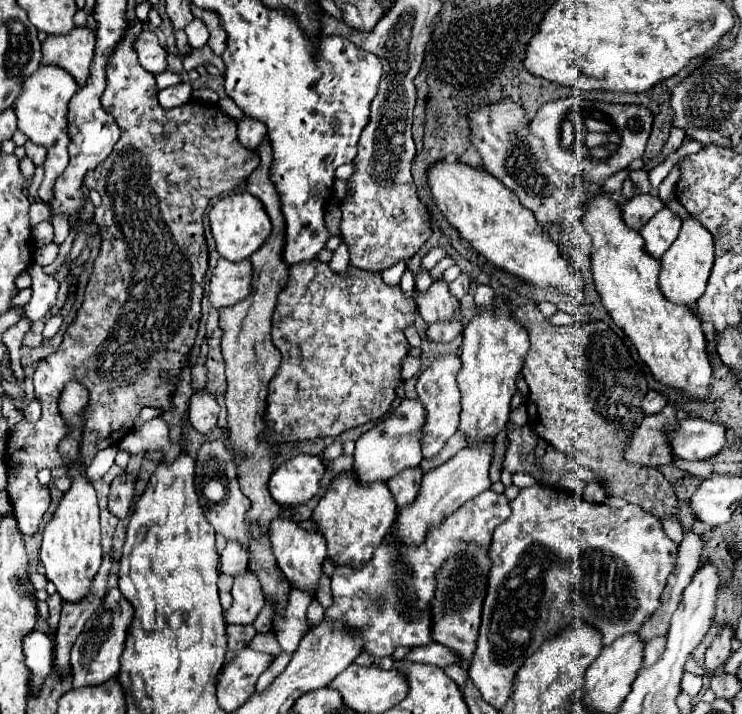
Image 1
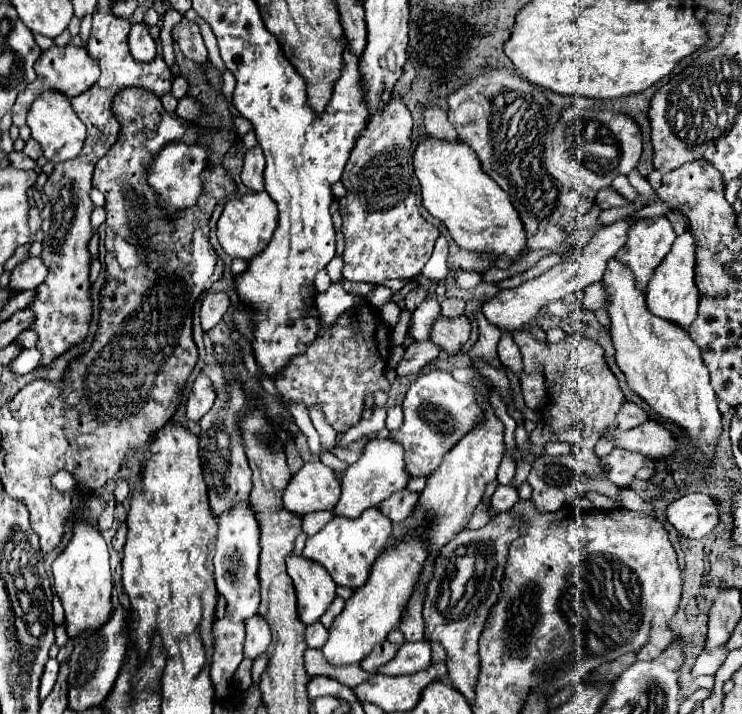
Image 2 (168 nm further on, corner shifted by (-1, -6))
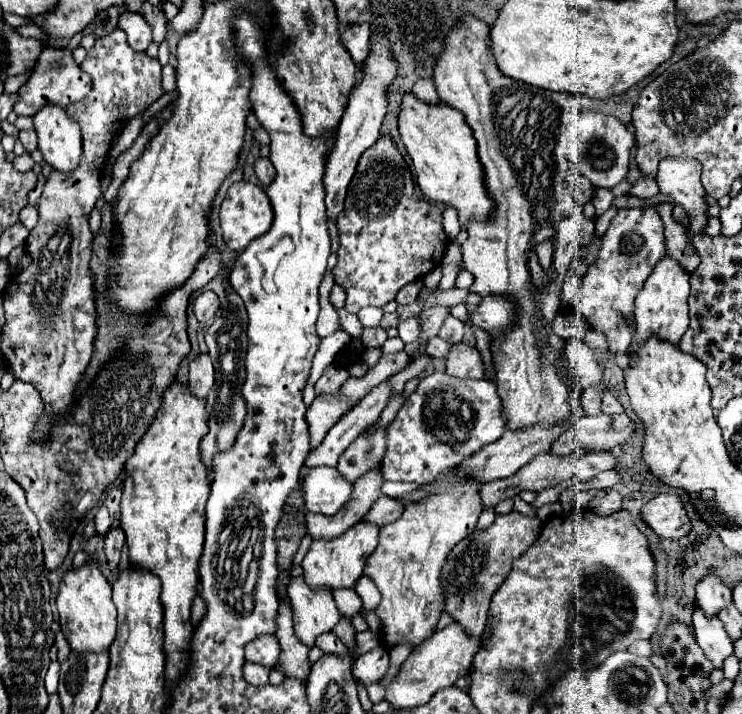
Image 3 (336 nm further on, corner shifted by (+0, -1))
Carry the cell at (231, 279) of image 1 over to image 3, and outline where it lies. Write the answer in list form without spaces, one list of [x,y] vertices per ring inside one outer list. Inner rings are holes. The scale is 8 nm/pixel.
[[[204,291],[202,295],[196,297],[194,301],[194,315],[200,323],[210,323],[216,315],[220,307],[220,301],[218,301],[218,295],[212,293],[212,291]]]

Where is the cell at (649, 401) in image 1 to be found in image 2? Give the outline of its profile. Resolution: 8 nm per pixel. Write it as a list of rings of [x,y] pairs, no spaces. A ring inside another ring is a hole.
[[[627,402],[621,412],[617,414],[617,424],[621,430],[631,430],[631,428],[637,428],[639,424],[647,422],[649,420],[649,414],[639,406],[639,404],[633,404],[633,402]]]

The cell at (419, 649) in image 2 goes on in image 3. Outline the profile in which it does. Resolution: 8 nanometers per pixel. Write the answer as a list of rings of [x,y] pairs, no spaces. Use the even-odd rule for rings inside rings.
[[[376,647],[368,653],[362,653],[358,655],[358,659],[352,663],[352,675],[364,685],[372,685],[372,683],[378,683],[384,673],[388,671],[388,665],[390,665],[390,659],[388,659],[388,653],[384,647]]]

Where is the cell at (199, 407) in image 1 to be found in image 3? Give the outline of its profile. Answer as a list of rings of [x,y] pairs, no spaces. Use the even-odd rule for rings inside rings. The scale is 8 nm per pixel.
[[[198,355],[192,363],[190,363],[190,391],[196,397],[206,399],[212,383],[214,383],[214,367],[210,361],[210,355]]]

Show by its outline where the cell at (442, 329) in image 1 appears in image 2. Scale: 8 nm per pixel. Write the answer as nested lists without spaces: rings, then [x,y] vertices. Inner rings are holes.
[[[419,340],[419,342],[407,346],[405,356],[397,366],[397,374],[399,376],[417,374],[417,372],[421,372],[421,368],[425,364],[435,360],[439,354],[441,354],[441,348],[437,344],[433,344],[431,340]]]

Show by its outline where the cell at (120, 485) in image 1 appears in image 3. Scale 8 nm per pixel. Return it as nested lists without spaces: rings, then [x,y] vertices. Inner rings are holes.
[[[112,527],[104,537],[104,553],[106,553],[106,563],[108,563],[110,571],[114,571],[118,567],[124,539],[126,537],[124,537],[124,531],[120,527]]]

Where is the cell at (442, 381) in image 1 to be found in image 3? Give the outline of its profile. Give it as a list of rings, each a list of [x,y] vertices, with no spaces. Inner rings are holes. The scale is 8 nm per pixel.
[[[436,371],[420,381],[418,389],[406,399],[390,423],[388,455],[382,463],[382,475],[386,481],[432,483],[442,471],[460,465],[462,459],[494,443],[502,433],[504,417],[500,415],[500,397],[492,381],[456,379]]]

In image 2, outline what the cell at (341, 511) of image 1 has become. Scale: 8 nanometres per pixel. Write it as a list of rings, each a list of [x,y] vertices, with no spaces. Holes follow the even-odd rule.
[[[377,506],[367,508],[367,512],[355,520],[345,518],[345,516],[335,516],[315,536],[307,538],[303,556],[325,566],[325,570],[331,574],[331,578],[339,586],[349,586],[355,590],[365,584],[369,570],[371,570],[375,558],[381,554],[383,546],[387,544],[391,532],[393,532],[393,522],[389,518],[385,518],[385,514],[381,514],[381,510]]]

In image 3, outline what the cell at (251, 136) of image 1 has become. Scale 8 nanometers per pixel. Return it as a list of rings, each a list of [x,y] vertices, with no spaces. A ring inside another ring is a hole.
[[[260,157],[260,159],[256,161],[256,175],[258,175],[260,183],[262,183],[264,187],[268,187],[268,185],[274,181],[274,177],[276,177],[276,169],[274,169],[272,161]]]

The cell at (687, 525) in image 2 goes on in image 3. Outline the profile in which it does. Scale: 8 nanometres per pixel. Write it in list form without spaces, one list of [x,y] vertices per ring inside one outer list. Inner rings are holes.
[[[662,493],[652,497],[640,509],[642,521],[662,539],[680,539],[688,535],[690,519],[674,493]]]

